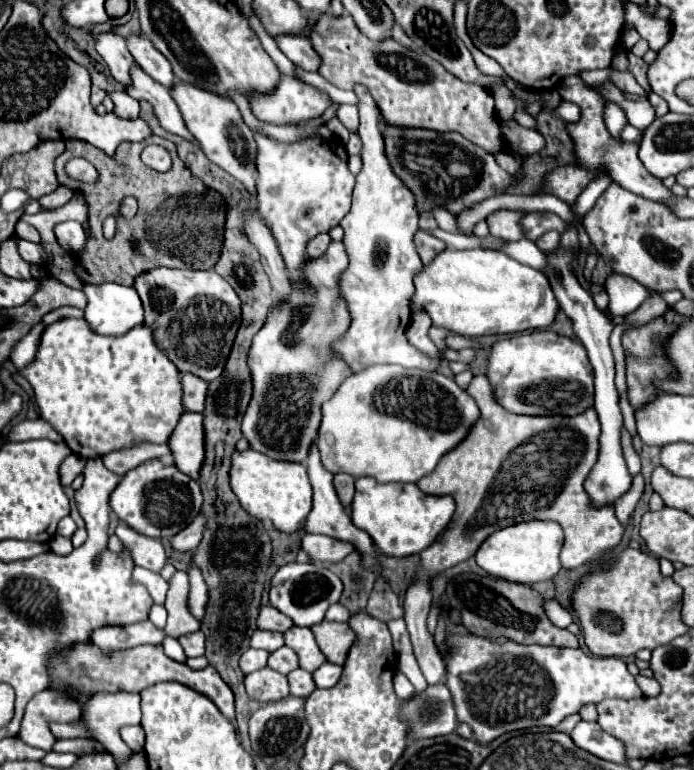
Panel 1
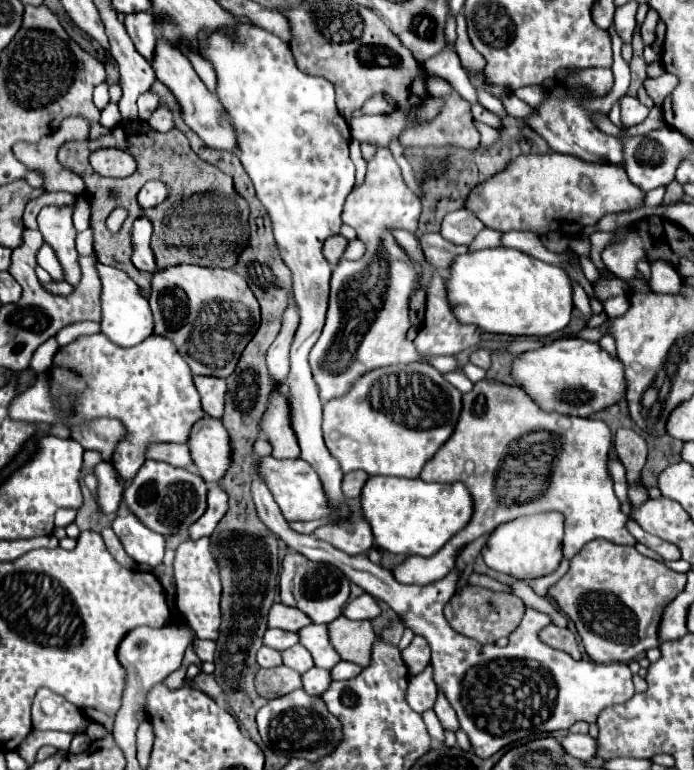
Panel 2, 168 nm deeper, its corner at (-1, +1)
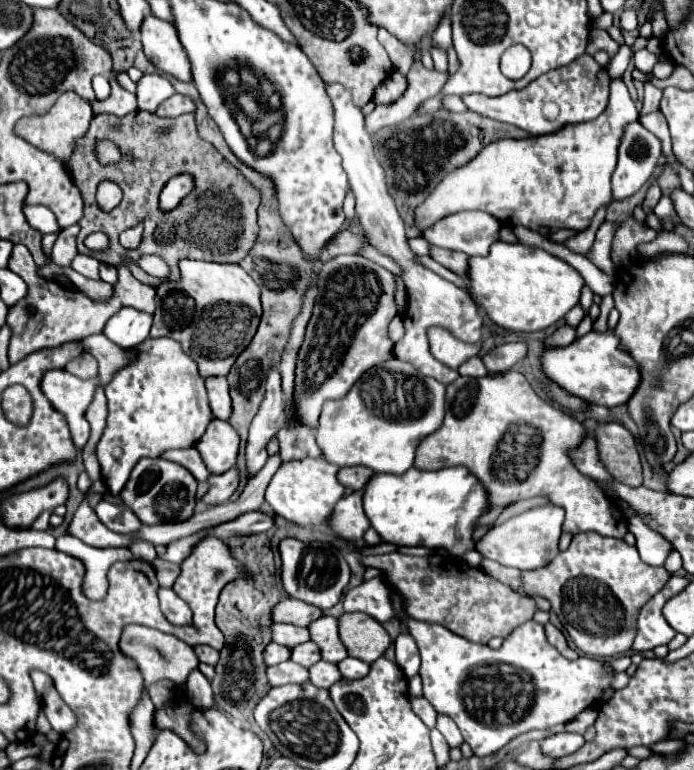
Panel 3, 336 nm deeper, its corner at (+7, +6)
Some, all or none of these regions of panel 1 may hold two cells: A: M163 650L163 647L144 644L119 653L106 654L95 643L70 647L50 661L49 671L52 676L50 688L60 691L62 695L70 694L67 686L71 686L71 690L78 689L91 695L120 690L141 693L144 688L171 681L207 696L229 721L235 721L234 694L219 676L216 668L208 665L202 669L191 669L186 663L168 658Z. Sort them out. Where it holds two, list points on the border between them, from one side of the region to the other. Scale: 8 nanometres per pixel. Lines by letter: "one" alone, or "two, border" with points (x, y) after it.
A: one

